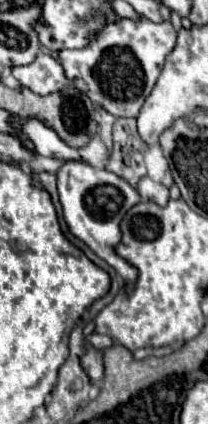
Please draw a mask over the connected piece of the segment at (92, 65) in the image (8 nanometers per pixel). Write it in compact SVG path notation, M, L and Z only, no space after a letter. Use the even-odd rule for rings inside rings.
M146 17L140 21L118 19L116 23L106 25L88 47L60 51L58 59L64 65L70 83L84 91L96 105L104 107L114 117L136 117L156 85L164 59L174 45L176 31L170 21L152 23Z

